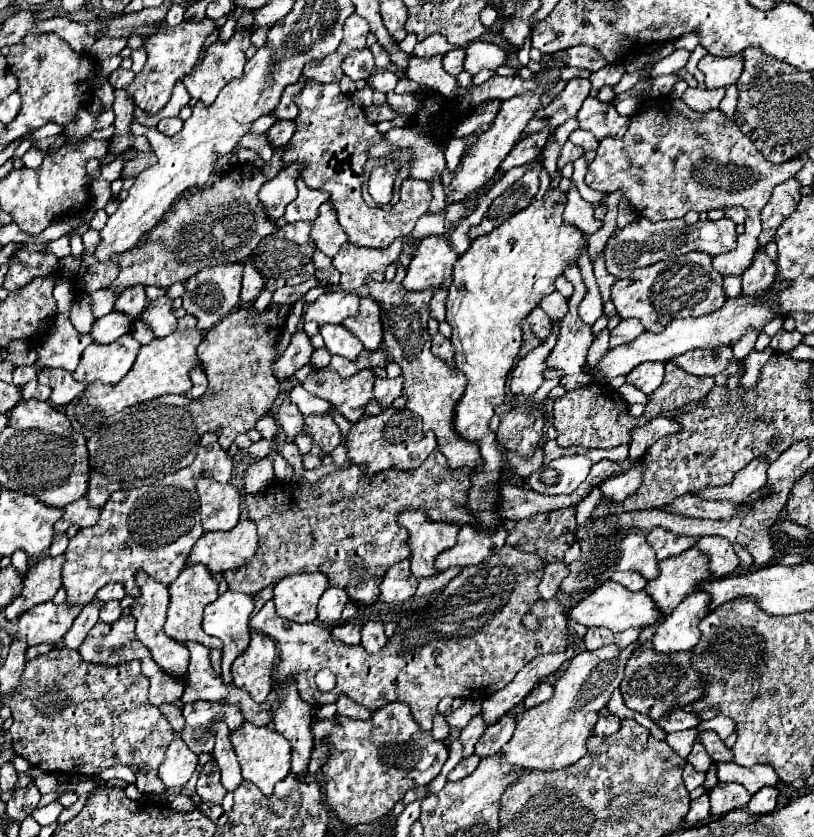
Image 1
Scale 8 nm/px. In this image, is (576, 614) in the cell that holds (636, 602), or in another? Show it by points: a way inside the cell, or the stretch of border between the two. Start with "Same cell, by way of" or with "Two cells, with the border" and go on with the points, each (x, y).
Same cell, by way of (593, 608)

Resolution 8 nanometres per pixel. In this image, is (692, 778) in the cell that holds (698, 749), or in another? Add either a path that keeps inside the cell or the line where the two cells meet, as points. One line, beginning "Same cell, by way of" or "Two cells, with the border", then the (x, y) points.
Two cells, with the border (686, 762), (691, 763), (691, 765), (693, 765), (693, 767), (697, 771), (705, 772)

